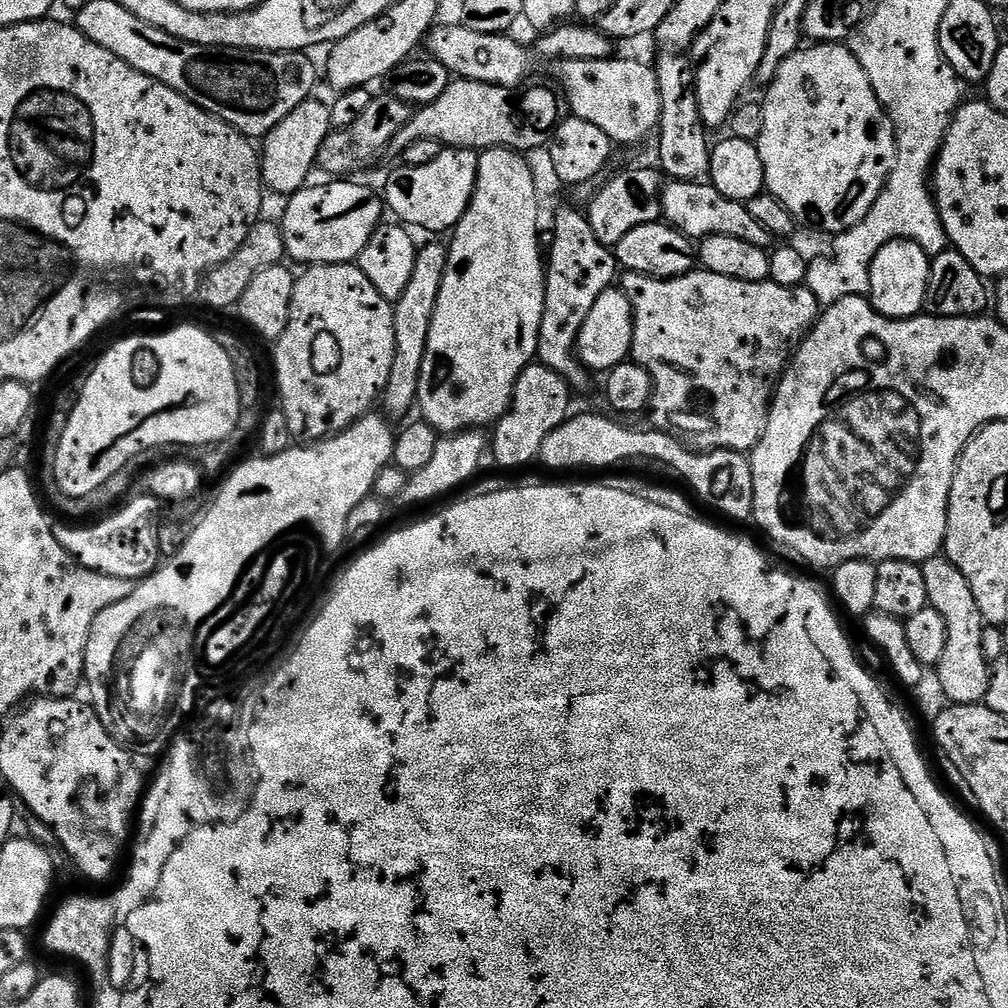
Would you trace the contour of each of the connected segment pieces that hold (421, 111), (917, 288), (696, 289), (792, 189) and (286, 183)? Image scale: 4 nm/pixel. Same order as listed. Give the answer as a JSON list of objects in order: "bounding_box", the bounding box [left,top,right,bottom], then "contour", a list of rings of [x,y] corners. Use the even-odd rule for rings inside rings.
[{"bounding_box":[391,79,566,154],"contour":[[[453,79],[434,102],[417,107],[410,122],[394,134],[391,151],[403,154],[410,142],[433,140],[444,148],[511,148],[529,154],[551,141],[556,127],[566,112],[566,101],[561,89],[551,79],[541,84],[525,83],[507,88],[477,80]]]},{"bounding_box":[870,240,931,320],"contour":[[[913,240],[886,242],[870,266],[870,303],[876,311],[892,320],[908,320],[924,312],[926,286],[930,278],[931,259]]]},{"bounding_box":[618,270,822,453],"contour":[[[693,270],[684,276],[657,278],[644,276],[641,272],[625,271],[618,280],[619,287],[624,289],[626,298],[630,298],[630,306],[634,314],[634,338],[632,339],[631,359],[640,364],[652,379],[652,402],[650,405],[651,427],[661,432],[683,434],[682,439],[689,448],[697,450],[715,450],[724,448],[728,452],[751,453],[756,443],[762,438],[768,421],[768,410],[772,406],[772,395],[776,393],[776,384],[780,380],[793,352],[799,348],[808,331],[816,325],[822,311],[821,304],[807,286],[791,288],[778,286],[771,280],[762,282],[742,282],[734,278],[726,278],[722,274],[714,274],[703,270]]]},{"bounding_box":[758,43,896,234],"contour":[[[813,43],[808,47],[812,48],[807,46],[797,48],[794,54],[790,54],[790,58],[786,58],[786,62],[782,62],[782,66],[778,66],[778,74],[774,74],[771,84],[767,85],[765,91],[768,93],[765,94],[764,100],[762,99],[764,121],[758,147],[764,167],[764,186],[770,195],[778,198],[778,202],[782,202],[782,206],[786,206],[786,210],[790,210],[790,214],[801,225],[809,224],[810,227],[821,228],[824,232],[839,234],[858,226],[862,218],[868,217],[870,206],[874,206],[878,194],[884,188],[884,183],[888,181],[890,170],[894,170],[896,165],[896,131],[870,86],[870,78],[866,78],[866,70],[862,70],[862,62],[858,62],[858,58],[847,43]]]},{"bounding_box":[260,98,333,198],"contour":[[[309,98],[302,101],[278,126],[274,126],[263,137],[260,152],[260,178],[264,181],[265,189],[269,193],[277,192],[281,198],[287,198],[293,192],[300,191],[309,183],[308,175],[312,168],[317,167],[316,159],[322,150],[322,142],[326,142],[328,133],[333,131],[332,110],[327,103]]]}]

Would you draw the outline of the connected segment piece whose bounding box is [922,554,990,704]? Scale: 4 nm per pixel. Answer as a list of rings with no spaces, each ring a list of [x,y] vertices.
[[[941,554],[923,561],[922,575],[926,577],[928,603],[946,621],[946,650],[934,671],[952,704],[978,704],[987,697],[990,679],[990,661],[982,654],[982,634],[985,622],[974,602],[970,582],[962,578],[962,570]]]

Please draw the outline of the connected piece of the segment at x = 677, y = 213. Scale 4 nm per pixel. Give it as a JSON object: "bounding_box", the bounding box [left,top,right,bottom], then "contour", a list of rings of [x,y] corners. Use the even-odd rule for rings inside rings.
{"bounding_box":[660,180,774,250],"contour":[[[672,180],[665,183],[660,190],[660,215],[669,228],[675,228],[693,242],[726,234],[726,238],[738,238],[765,250],[774,244],[773,236],[751,216],[745,201],[726,198],[726,194],[719,192],[711,182]]]}

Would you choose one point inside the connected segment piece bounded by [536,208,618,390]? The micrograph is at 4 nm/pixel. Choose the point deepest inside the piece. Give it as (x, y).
(579, 269)

